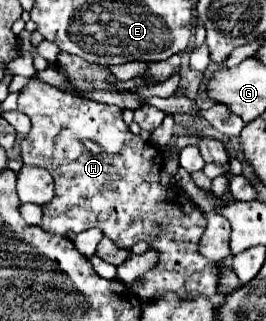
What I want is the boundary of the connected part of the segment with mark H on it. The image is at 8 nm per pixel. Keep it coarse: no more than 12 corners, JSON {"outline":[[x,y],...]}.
{"outline":[[30,78],[24,164],[40,228],[148,242],[136,296],[218,296],[204,212],[116,106]]}

